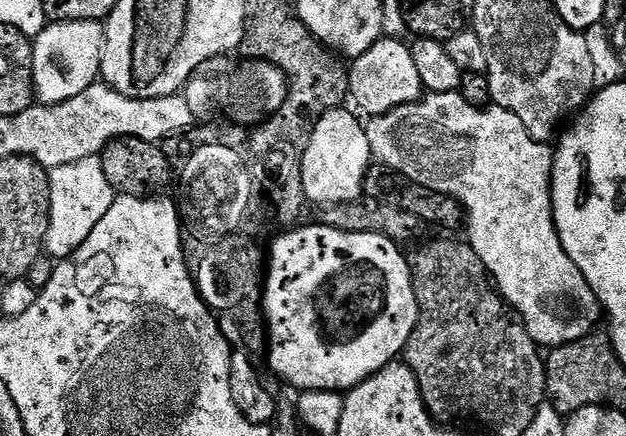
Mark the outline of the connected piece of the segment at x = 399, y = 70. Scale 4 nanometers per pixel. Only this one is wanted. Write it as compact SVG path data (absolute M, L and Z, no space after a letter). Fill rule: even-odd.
M383 38L353 61L352 100L366 111L367 117L383 116L394 108L421 100L423 95L424 85L420 70L416 68L414 53L409 43L401 44L398 38Z

